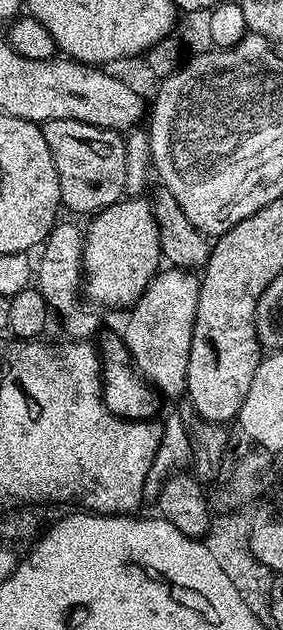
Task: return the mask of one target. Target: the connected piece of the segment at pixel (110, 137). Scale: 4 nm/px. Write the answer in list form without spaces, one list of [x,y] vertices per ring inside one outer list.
[[[54,119],[42,124],[45,145],[49,145],[49,153],[53,153],[53,165],[57,169],[57,177],[61,185],[62,206],[79,215],[94,216],[95,212],[103,211],[118,199],[124,198],[125,185],[125,145],[123,135],[117,131],[101,129],[97,125],[89,125],[85,121],[72,119]]]

